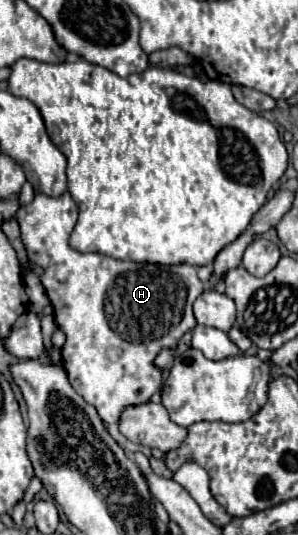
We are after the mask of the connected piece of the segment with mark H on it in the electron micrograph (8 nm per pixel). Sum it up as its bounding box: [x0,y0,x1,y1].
[17,191,203,423]

